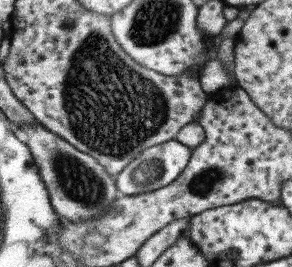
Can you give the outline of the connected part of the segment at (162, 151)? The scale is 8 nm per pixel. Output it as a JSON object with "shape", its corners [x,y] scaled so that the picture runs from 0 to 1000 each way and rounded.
{"shape":[[[606,517],[493,562],[469,596],[432,622],[421,644],[401,655],[397,678],[414,730],[455,734],[500,719],[521,723],[596,685],[647,622],[658,569],[664,558],[627,539]]]}

